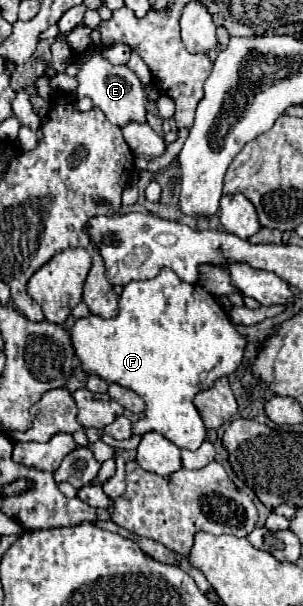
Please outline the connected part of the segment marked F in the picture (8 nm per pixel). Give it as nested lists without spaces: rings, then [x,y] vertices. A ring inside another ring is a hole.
[[[163,268],[155,278],[129,282],[123,288],[119,314],[115,318],[103,320],[101,316],[91,314],[87,318],[75,320],[71,328],[71,344],[87,376],[97,374],[105,382],[121,384],[145,400],[145,416],[133,424],[133,434],[139,436],[155,430],[179,448],[197,450],[205,440],[207,430],[197,408],[193,406],[193,396],[199,390],[213,386],[217,378],[231,374],[241,364],[245,338],[235,330],[223,306],[203,286],[183,282],[173,270]]]

